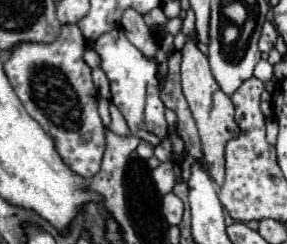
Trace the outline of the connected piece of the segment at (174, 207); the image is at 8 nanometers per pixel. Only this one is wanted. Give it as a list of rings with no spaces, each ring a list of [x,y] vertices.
[[[167,193],[163,197],[163,215],[169,225],[179,225],[183,217],[183,201],[177,195]]]

